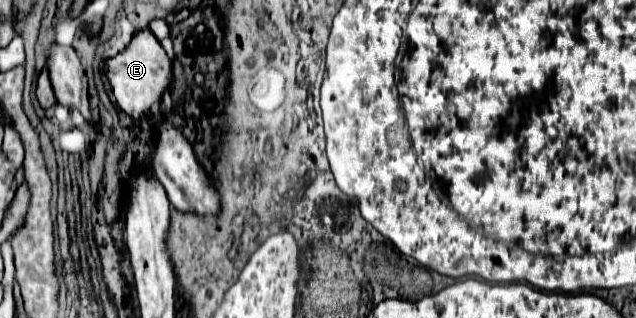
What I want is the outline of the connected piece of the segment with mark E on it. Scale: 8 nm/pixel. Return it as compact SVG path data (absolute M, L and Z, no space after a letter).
M139 31L125 51L107 59L105 75L111 83L117 105L133 119L145 117L173 87L173 61L151 31Z

